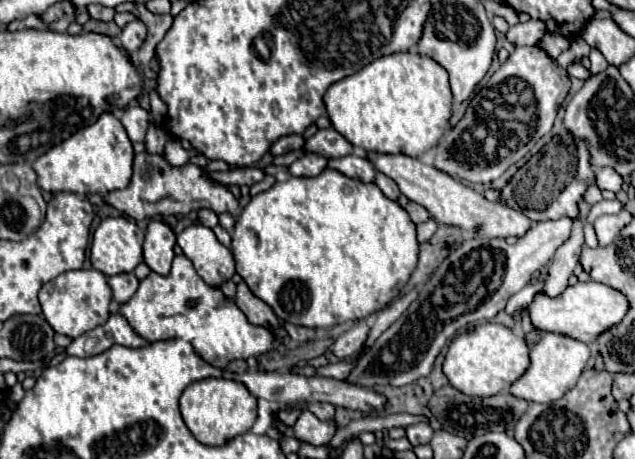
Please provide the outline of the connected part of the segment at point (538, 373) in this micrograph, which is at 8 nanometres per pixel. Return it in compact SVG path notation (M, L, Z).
M545 333L541 341L531 349L531 365L523 377L519 377L511 387L509 393L517 399L535 401L535 403L551 403L563 397L569 389L575 387L591 351L581 341L571 341L571 337L555 337L553 333Z

